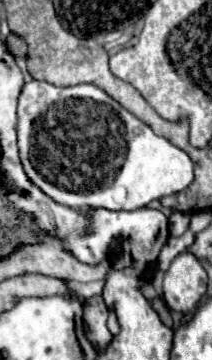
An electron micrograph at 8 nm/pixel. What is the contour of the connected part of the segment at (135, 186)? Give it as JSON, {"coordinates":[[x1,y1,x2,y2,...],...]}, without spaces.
{"coordinates":[[39,80,25,82,17,106,17,140,31,182,65,206,137,210,193,182,193,162,181,148,157,136,93,84,59,88]]}

